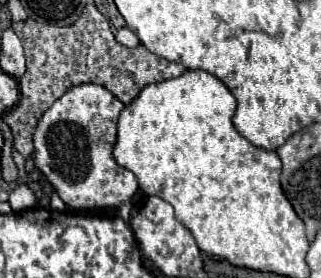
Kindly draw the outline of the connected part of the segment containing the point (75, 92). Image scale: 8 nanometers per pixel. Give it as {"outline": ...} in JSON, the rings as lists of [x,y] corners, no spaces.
{"outline":[[[79,84],[69,88],[41,116],[33,142],[35,166],[47,176],[59,198],[73,210],[115,208],[127,222],[131,198],[137,192],[137,178],[113,158],[117,140],[117,120],[125,104],[99,84]]]}

